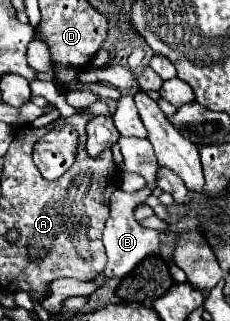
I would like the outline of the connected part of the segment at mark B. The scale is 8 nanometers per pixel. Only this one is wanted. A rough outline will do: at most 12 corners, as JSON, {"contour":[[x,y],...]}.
{"contour":[[157,188],[117,190],[103,242],[107,268],[95,282],[123,278],[159,254],[159,230],[133,212]]}

